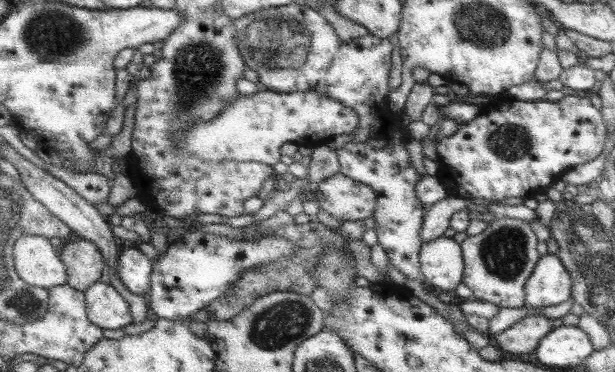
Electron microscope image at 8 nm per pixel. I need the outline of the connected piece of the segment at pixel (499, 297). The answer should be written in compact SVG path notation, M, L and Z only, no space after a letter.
M517 218L494 219L477 236L468 236L460 246L466 268L463 283L472 289L473 298L491 302L500 308L520 308L525 306L524 285L534 272L538 260L536 234L528 224Z

